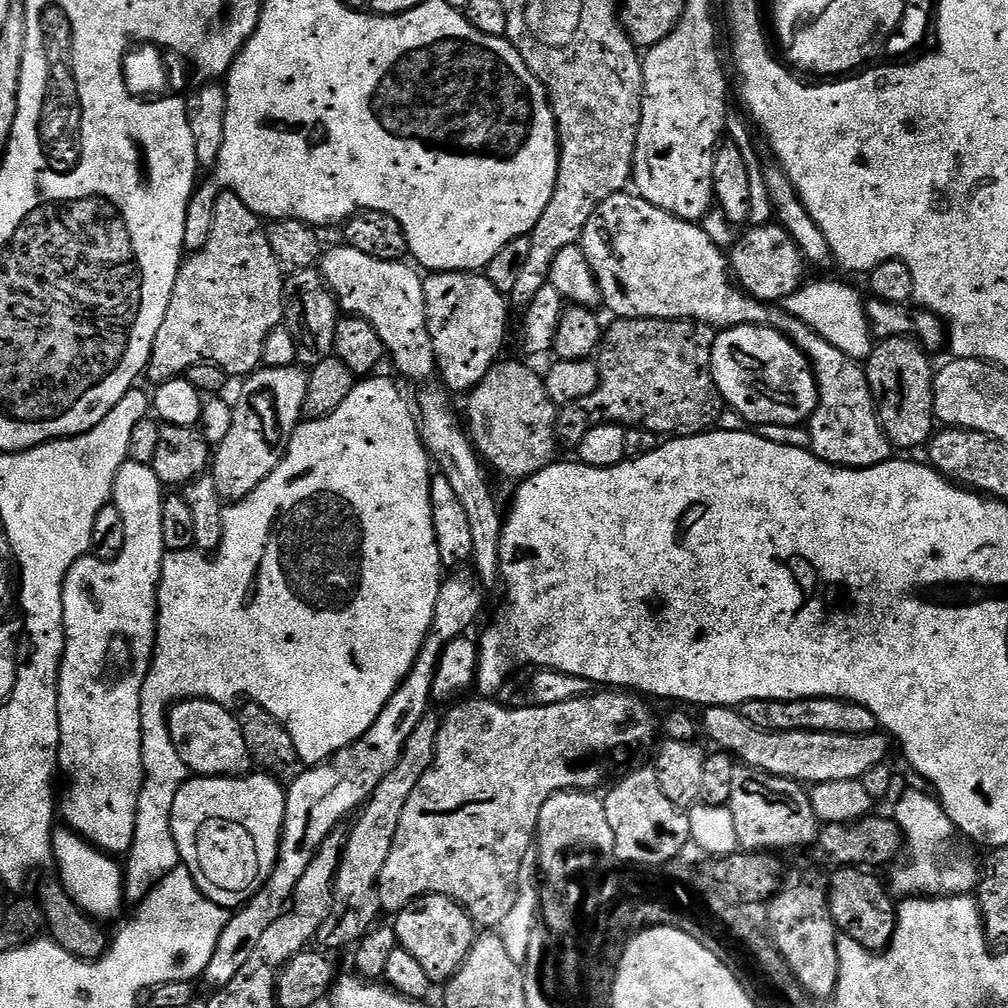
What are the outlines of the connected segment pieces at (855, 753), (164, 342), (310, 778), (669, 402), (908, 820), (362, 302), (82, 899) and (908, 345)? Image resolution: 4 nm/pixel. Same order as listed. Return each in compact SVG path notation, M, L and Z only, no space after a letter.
M708 706L703 709L702 732L713 740L715 747L728 753L741 765L757 768L782 778L790 778L805 786L826 782L863 781L864 775L889 758L887 735L879 731L862 734L845 732L774 732L746 722L732 706Z
M221 191L214 206L210 234L202 250L191 253L181 263L170 306L166 306L166 318L162 318L162 326L154 338L152 357L148 359L146 369L147 379L152 379L153 385L165 384L168 380L183 377L195 364L213 364L232 378L251 376L264 363L262 350L266 338L283 325L285 279L278 258L274 258L274 250L270 250L265 221L255 216L238 194Z
M456 570L449 576L452 577L449 580L447 577L440 585L438 602L434 602L432 630L425 638L410 674L406 674L406 678L398 686L398 690L390 698L390 702L386 702L386 706L382 710L382 714L378 714L374 726L370 726L370 730L366 730L366 734L362 734L362 738L358 738L350 746L338 750L328 760L305 767L298 779L287 785L284 798L284 825L280 831L280 849L276 855L276 865L272 867L272 872L268 875L264 886L229 915L226 926L222 930L222 938L218 940L214 958L210 960L210 966L206 966L202 977L203 983L209 984L209 989L219 990L226 987L238 974L238 970L242 970L242 966L246 966L246 962L250 962L254 949L258 947L265 930L274 923L274 918L278 918L278 914L282 914L286 902L292 897L294 886L298 886L302 874L306 874L306 866L310 866L310 862L322 846L322 842L330 833L341 827L340 822L346 816L351 817L353 813L364 807L365 802L374 794L378 782L382 782L382 778L386 778L386 774L390 774L394 770L410 734L414 734L414 726L418 726L418 722L422 722L422 718L429 715L428 704L430 705L432 700L435 670L439 659L442 658L442 652L448 643L463 637L468 632L467 628L479 618L480 611L484 608L484 595L486 595L486 589L477 578L475 571Z
M616 318L611 321L613 324L607 325L602 336L602 352L612 356L612 364L603 365L600 368L600 385L594 390L594 394L586 394L586 398L578 398L574 402L563 405L556 414L556 438L561 445L564 444L568 450L574 450L586 438L594 426L603 424L622 424L625 429L643 427L651 432L656 432L662 438L679 438L681 436L701 436L703 432L711 432L720 423L720 416L726 410L724 397L721 396L718 386L714 382L714 370L712 369L712 351L716 341L717 329L711 328L709 324L703 324L697 320L659 320L658 318Z
M909 791L894 807L894 819L900 825L906 852L912 857L892 876L891 887L905 897L913 896L963 896L971 893L978 884L978 868L964 856L948 856L952 848L954 829L952 820L931 791Z
M347 246L323 253L322 271L336 303L349 316L361 316L382 338L390 364L408 380L428 380L437 375L436 355L428 329L426 294L421 273L411 263L382 262Z
M64 826L52 833L52 858L54 868L60 871L59 883L63 884L68 897L97 921L105 922L120 912L124 899L124 873L121 865L115 864L109 853L101 852L94 844L89 844L83 836Z
M889 336L873 347L871 356L863 365L880 425L896 450L923 449L932 439L938 424L934 414L934 367L924 355L926 352L920 341L912 336Z

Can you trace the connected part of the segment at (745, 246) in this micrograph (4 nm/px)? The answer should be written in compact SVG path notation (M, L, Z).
M769 222L749 227L744 237L737 239L730 248L730 271L735 283L749 296L763 304L779 305L805 283L804 255L798 250L794 238L779 224Z

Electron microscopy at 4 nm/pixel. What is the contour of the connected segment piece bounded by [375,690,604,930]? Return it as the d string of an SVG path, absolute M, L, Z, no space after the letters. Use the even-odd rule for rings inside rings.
M600 690L593 691L591 694L584 696L570 698L569 701L558 702L556 705L536 704L535 706L531 706L532 708L528 709L503 708L502 705L495 704L497 701L492 698L475 699L476 700L465 699L463 702L457 703L455 706L449 707L448 709L450 710L448 713L443 713L440 721L440 733L436 739L436 756L433 758L431 766L429 766L428 769L422 774L422 778L418 782L418 786L414 786L414 794L410 794L410 802L406 802L406 810L402 810L402 822L398 822L398 834L394 834L394 846L390 846L390 856L386 858L386 864L382 866L382 870L380 871L380 879L376 886L375 899L378 901L379 907L383 909L383 911L385 908L389 914L395 914L399 912L400 909L408 903L408 901L414 900L418 896L427 896L429 894L433 896L449 896L452 900L455 900L456 903L460 904L465 910L468 911L468 915L472 917L473 921L475 921L477 925L483 926L483 924L485 924L485 926L488 927L485 929L492 930L497 926L502 925L503 919L506 918L506 914L510 912L511 907L515 902L517 890L516 879L518 878L518 872L521 869L522 858L526 855L526 850L534 844L536 827L538 826L538 814L542 812L542 806L546 806L546 802L556 792L566 792L569 790L579 789L581 787L580 780L574 773L572 773L572 767L574 767L579 760L584 760L587 756L595 757L600 753L600 751L602 751L602 749L604 749L604 740L600 740L600 728L604 728L604 708L600 708L600 703L598 703L600 700Z

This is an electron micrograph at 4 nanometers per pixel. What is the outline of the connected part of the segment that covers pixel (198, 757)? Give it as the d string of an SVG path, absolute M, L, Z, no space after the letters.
M182 700L172 705L168 714L168 729L182 758L185 769L197 776L245 775L253 767L252 756L246 750L246 738L242 738L240 723L235 715L213 700Z

